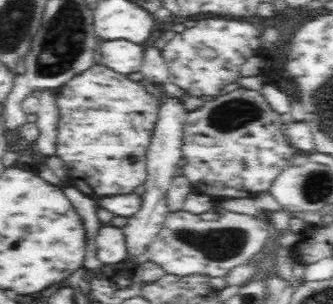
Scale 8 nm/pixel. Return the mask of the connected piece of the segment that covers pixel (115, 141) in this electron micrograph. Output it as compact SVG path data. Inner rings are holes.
M96 64L90 70L72 78L66 86L58 88L56 92L56 102L60 108L60 118L58 122L58 155L66 160L76 160L76 164L68 164L72 178L82 178L82 180L92 180L87 188L87 193L93 198L98 196L110 196L110 194L132 192L136 186L144 184L146 178L145 171L145 150L151 133L151 126L156 120L156 96L150 94L142 84L134 80L126 80L124 74L118 74L110 67ZM62 140L68 140L70 146L62 148Z

